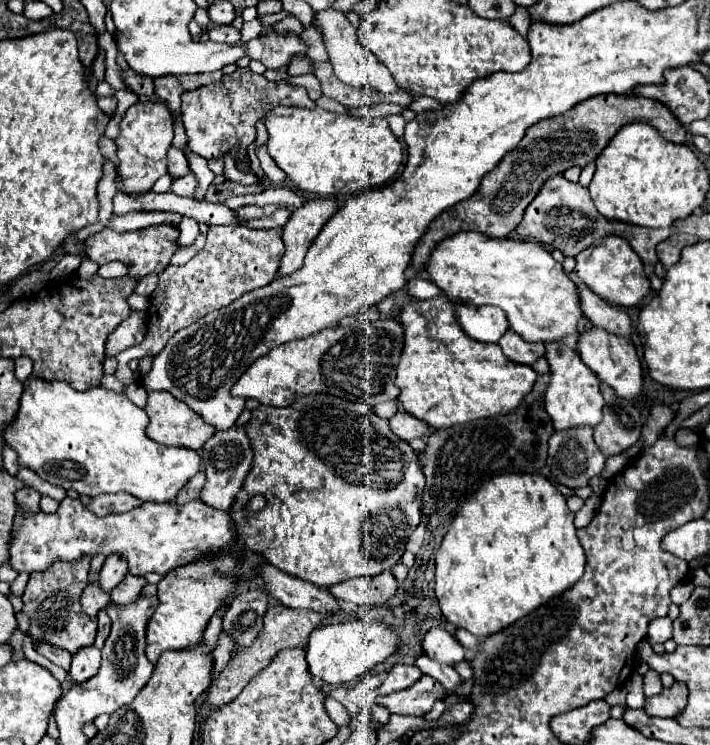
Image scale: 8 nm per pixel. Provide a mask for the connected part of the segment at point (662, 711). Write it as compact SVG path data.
M675 682L671 688L665 688L661 694L647 698L645 712L657 718L677 718L687 706L687 686Z

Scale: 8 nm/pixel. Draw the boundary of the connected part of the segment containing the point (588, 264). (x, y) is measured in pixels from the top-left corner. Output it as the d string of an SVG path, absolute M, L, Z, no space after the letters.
M605 236L603 240L597 240L595 244L579 252L575 260L577 260L577 266L573 274L609 304L625 306L625 308L637 306L649 292L649 278L643 272L641 258L633 252L627 240L619 236Z

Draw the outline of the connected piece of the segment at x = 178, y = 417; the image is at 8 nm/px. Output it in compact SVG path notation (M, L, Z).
M151 392L145 410L149 412L147 436L165 446L183 446L183 448L199 450L215 432L211 424L207 424L197 412L193 412L185 402L179 402L169 392Z

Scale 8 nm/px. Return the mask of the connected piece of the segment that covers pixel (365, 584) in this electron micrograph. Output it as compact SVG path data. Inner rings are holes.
M385 570L383 574L373 578L351 578L329 588L329 592L337 600L353 602L359 606L383 604L395 594L395 590L397 590L397 580L391 574L391 570Z

